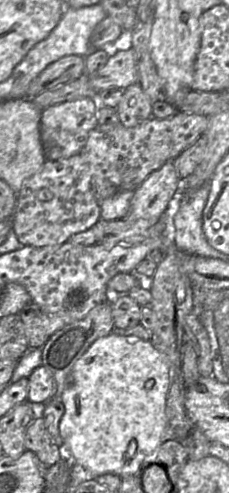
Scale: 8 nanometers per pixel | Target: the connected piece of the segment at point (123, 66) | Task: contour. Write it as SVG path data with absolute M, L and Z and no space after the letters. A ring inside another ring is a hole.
M132 48L117 51L104 67L88 76L88 81L95 91L125 89L129 85L139 83L135 52Z

